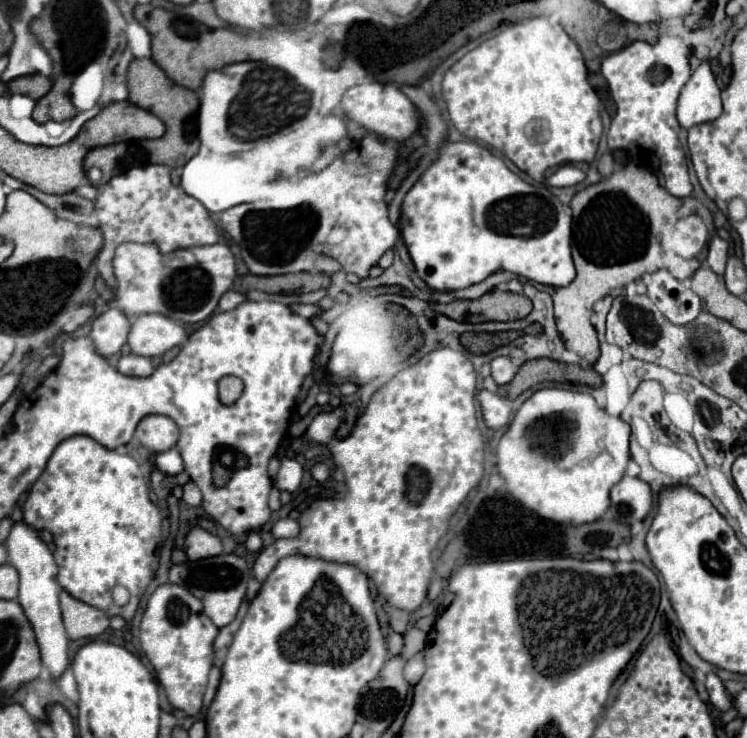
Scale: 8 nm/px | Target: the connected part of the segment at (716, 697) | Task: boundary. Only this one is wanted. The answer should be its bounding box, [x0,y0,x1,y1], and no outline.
[705,672,729,712]

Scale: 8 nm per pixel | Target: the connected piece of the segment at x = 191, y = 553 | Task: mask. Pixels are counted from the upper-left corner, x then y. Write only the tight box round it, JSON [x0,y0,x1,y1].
[185,528,223,560]

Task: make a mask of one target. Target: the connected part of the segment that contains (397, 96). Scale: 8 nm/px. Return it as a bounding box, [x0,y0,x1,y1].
[343,82,419,142]

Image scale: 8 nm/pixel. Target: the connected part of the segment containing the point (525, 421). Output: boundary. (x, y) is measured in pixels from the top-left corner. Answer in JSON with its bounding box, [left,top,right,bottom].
[497,388,629,526]

